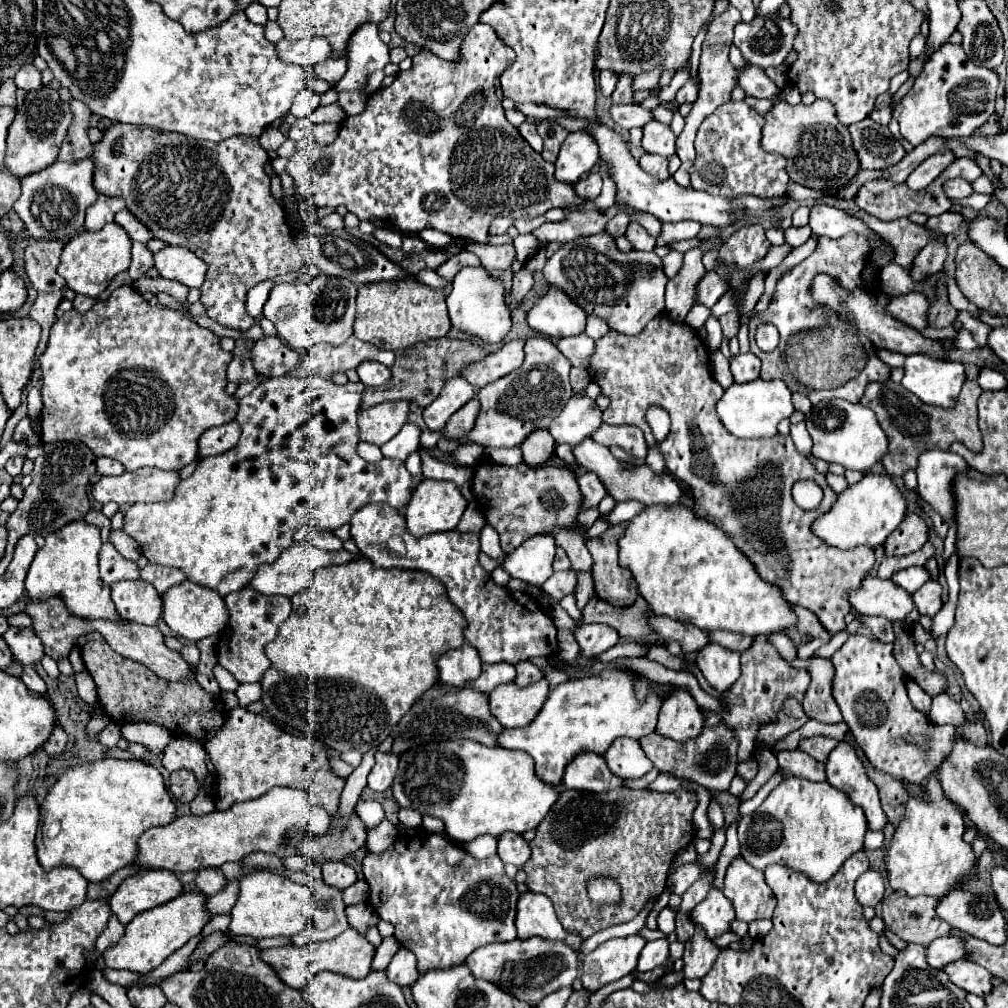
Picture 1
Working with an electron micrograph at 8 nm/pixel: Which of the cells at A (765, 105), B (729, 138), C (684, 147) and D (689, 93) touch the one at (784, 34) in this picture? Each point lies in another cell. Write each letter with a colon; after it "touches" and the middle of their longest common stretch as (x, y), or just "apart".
A: apart
B: apart
C: touches (733, 32)
D: apart

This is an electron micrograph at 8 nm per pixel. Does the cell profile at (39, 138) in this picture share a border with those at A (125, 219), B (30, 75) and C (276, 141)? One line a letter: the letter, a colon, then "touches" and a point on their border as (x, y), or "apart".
A: apart
B: touches (36, 89)
C: apart

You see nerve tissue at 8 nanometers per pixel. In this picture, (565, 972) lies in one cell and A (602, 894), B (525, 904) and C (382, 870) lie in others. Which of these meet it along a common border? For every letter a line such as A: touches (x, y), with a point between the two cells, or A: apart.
A: apart
B: touches (540, 937)
C: touches (486, 945)

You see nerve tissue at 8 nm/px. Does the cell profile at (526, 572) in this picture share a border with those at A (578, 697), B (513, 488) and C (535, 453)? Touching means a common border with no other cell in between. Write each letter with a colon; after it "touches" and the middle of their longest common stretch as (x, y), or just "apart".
A: apart
B: touches (526, 539)
C: apart

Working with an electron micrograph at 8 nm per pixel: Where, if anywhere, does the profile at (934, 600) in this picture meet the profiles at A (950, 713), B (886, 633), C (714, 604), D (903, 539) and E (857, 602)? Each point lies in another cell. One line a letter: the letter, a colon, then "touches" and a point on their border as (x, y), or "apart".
A: apart
B: apart
C: apart
D: apart
E: touches (913, 602)

